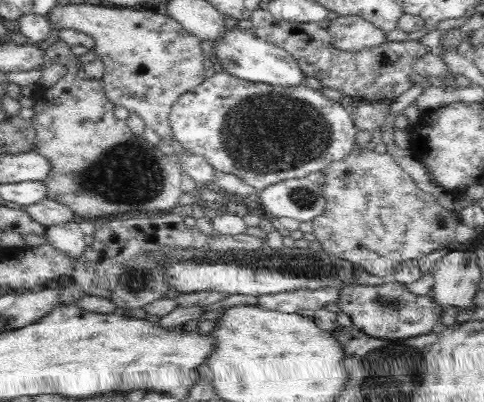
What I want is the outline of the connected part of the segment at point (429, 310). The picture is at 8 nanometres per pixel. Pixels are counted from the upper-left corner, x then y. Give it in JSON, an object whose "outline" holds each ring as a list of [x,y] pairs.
{"outline":[[[389,282],[377,286],[354,283],[339,290],[336,299],[340,311],[347,313],[352,325],[378,340],[400,340],[419,337],[423,334],[436,331],[441,327],[440,317],[443,308],[433,301],[431,295],[414,295],[406,285],[398,282]]]}

